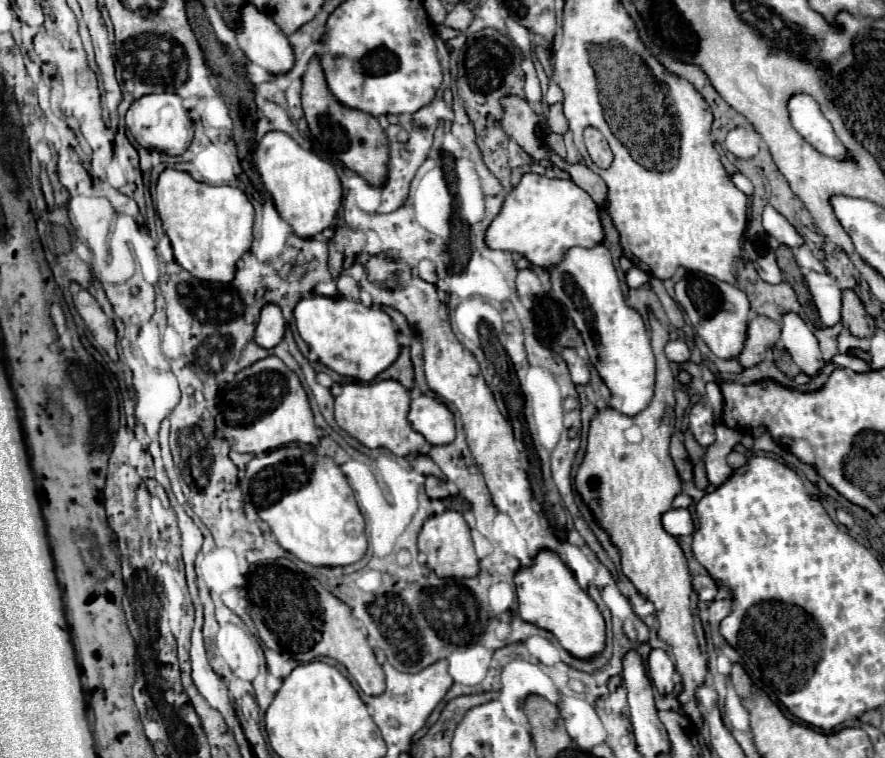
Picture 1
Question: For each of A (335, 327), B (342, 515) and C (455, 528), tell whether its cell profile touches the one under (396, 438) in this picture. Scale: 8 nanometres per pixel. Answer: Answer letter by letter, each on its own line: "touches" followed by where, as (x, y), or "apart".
A: touches (363, 381)
B: apart
C: apart

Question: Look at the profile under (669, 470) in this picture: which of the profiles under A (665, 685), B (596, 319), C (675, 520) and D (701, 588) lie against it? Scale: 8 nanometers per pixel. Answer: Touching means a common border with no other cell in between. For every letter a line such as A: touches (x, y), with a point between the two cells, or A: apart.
A: touches (671, 658)
B: touches (654, 379)
C: touches (663, 525)
D: touches (693, 588)

